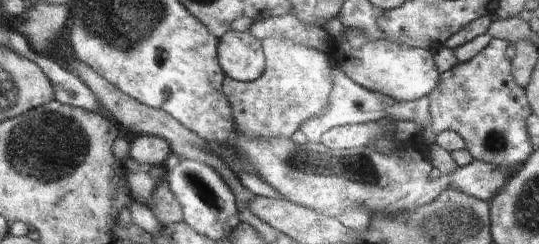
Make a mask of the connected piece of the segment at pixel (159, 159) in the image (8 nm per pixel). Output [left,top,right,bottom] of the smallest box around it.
[129,135,172,166]

